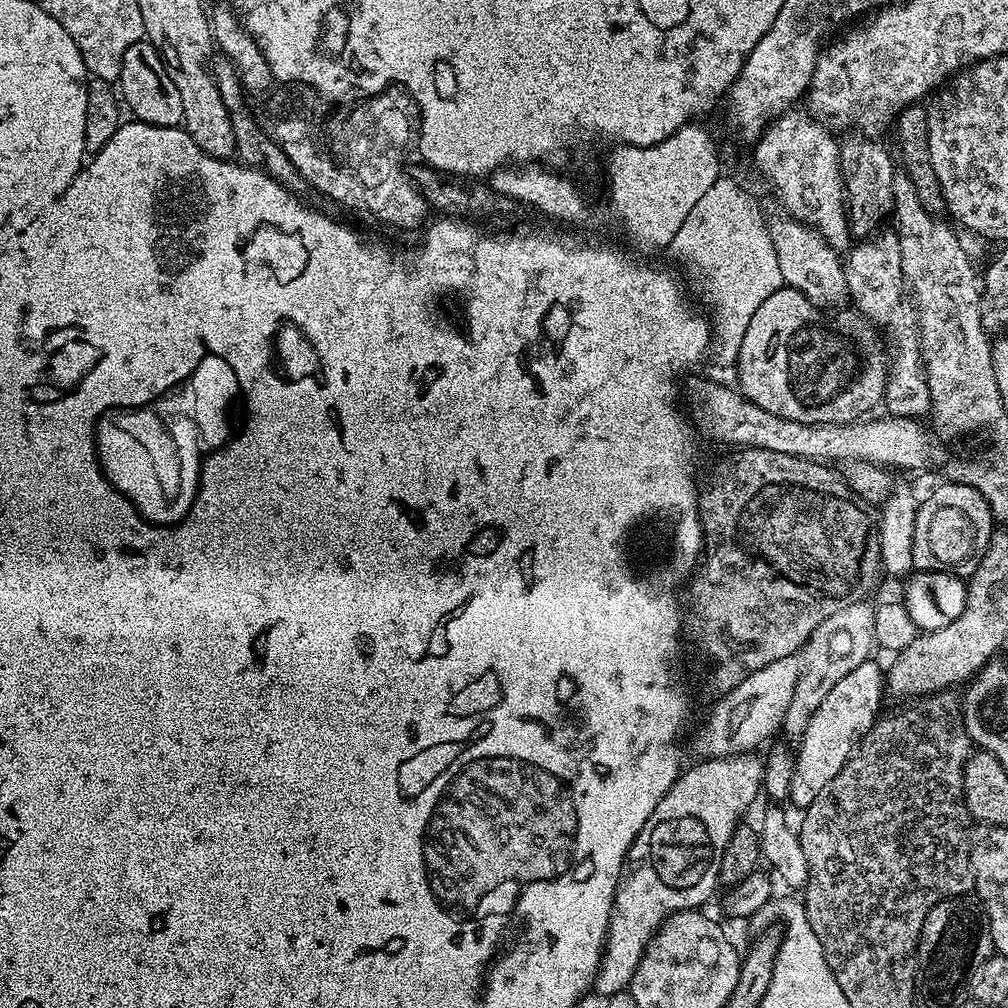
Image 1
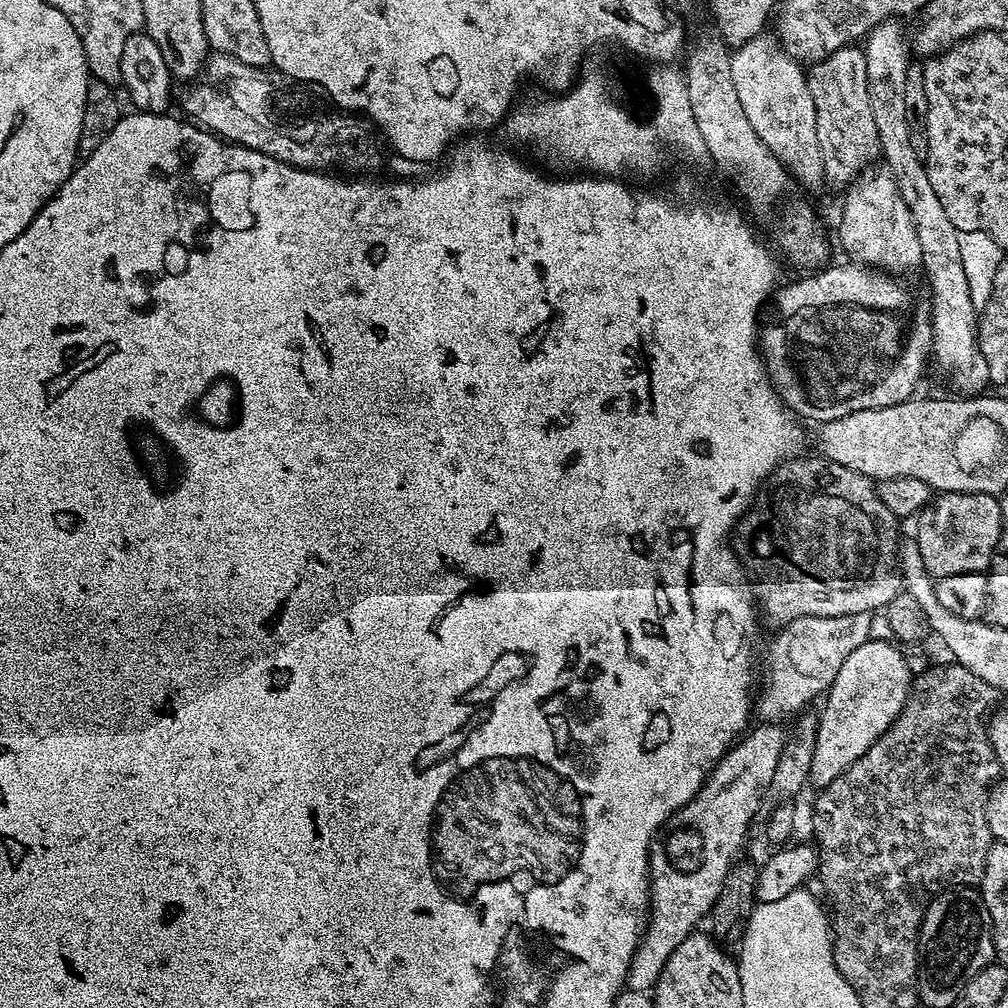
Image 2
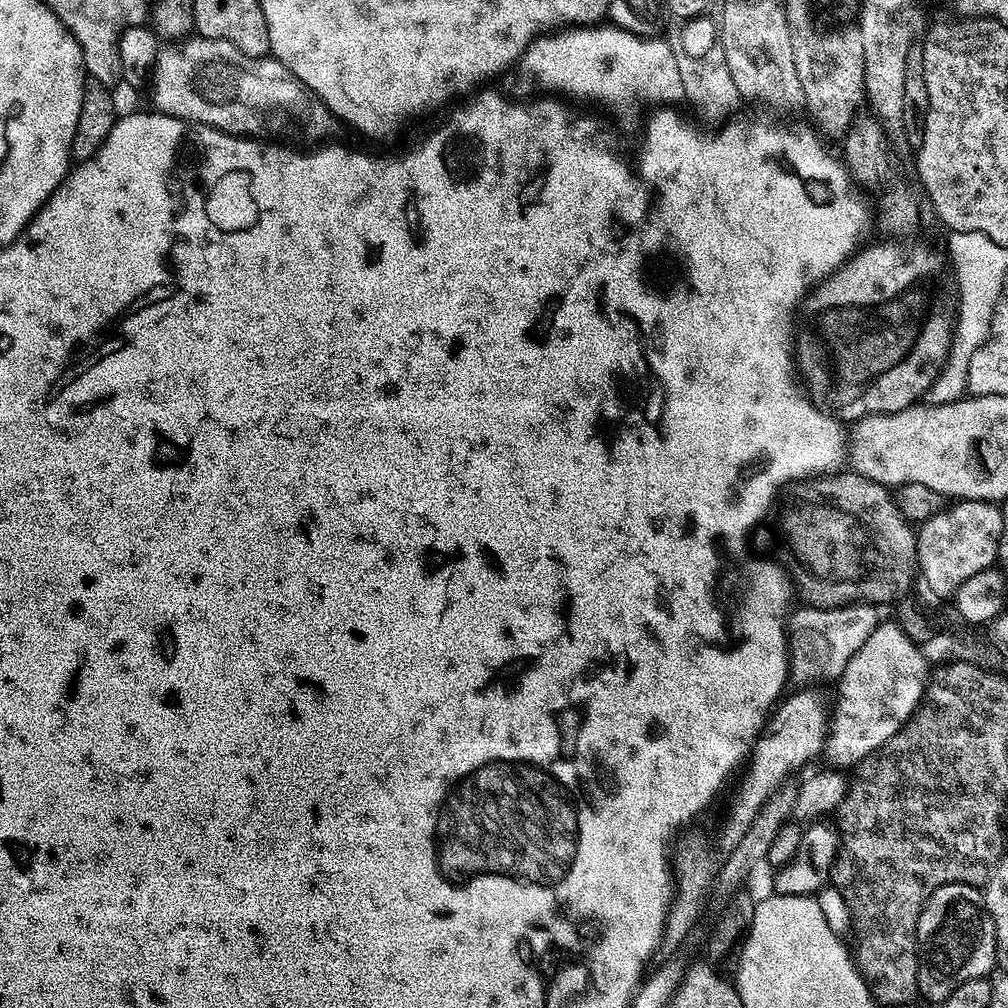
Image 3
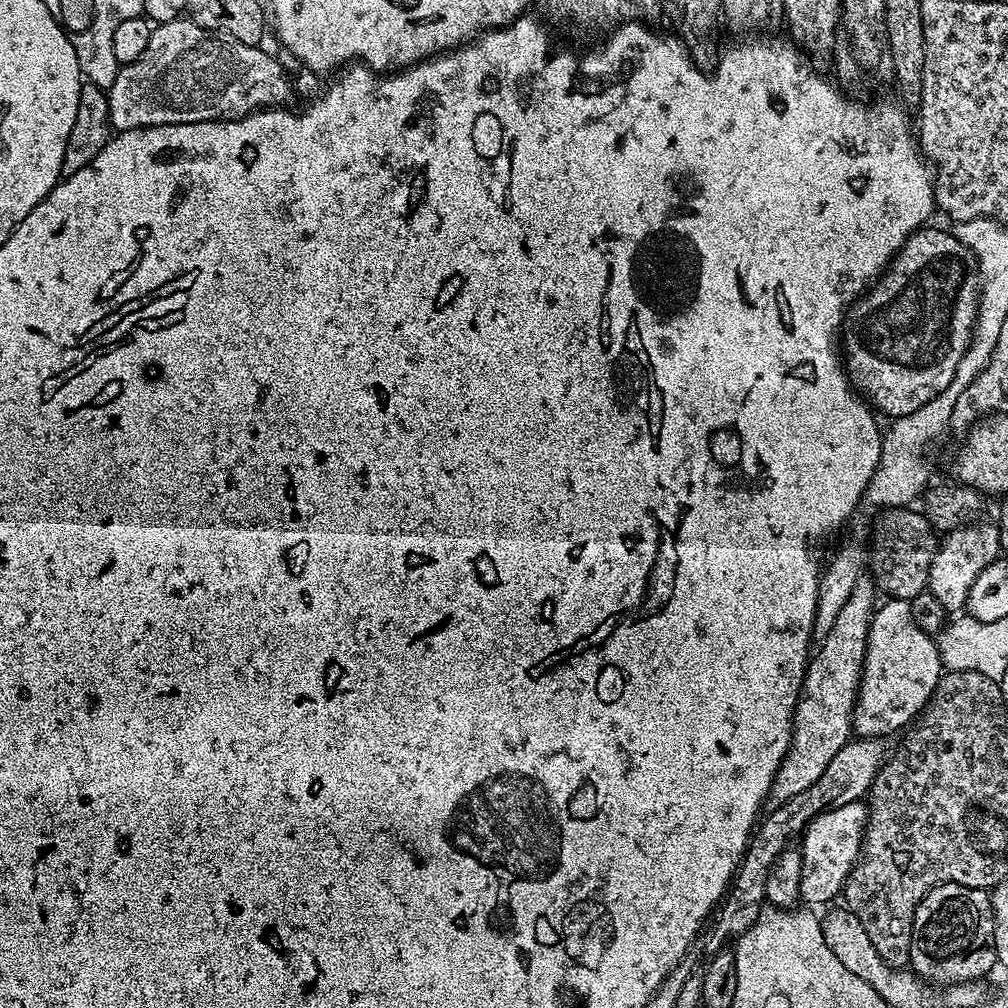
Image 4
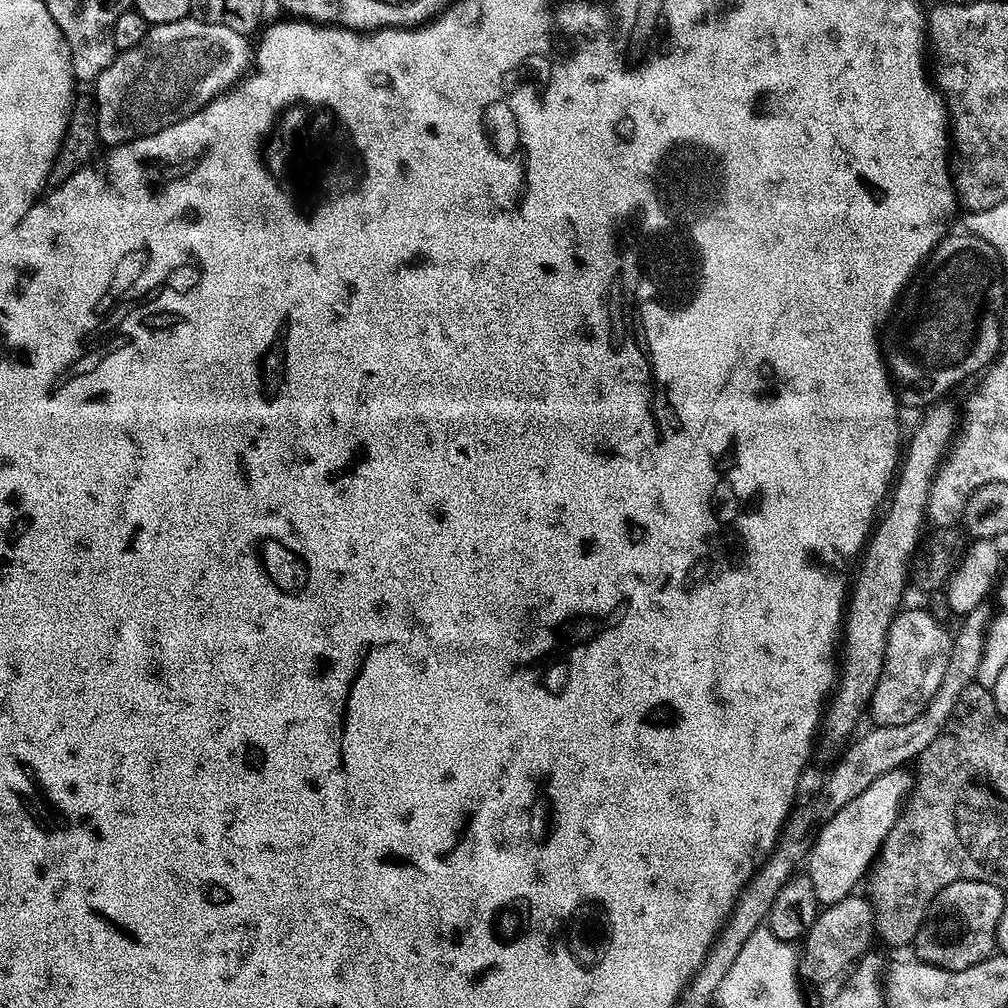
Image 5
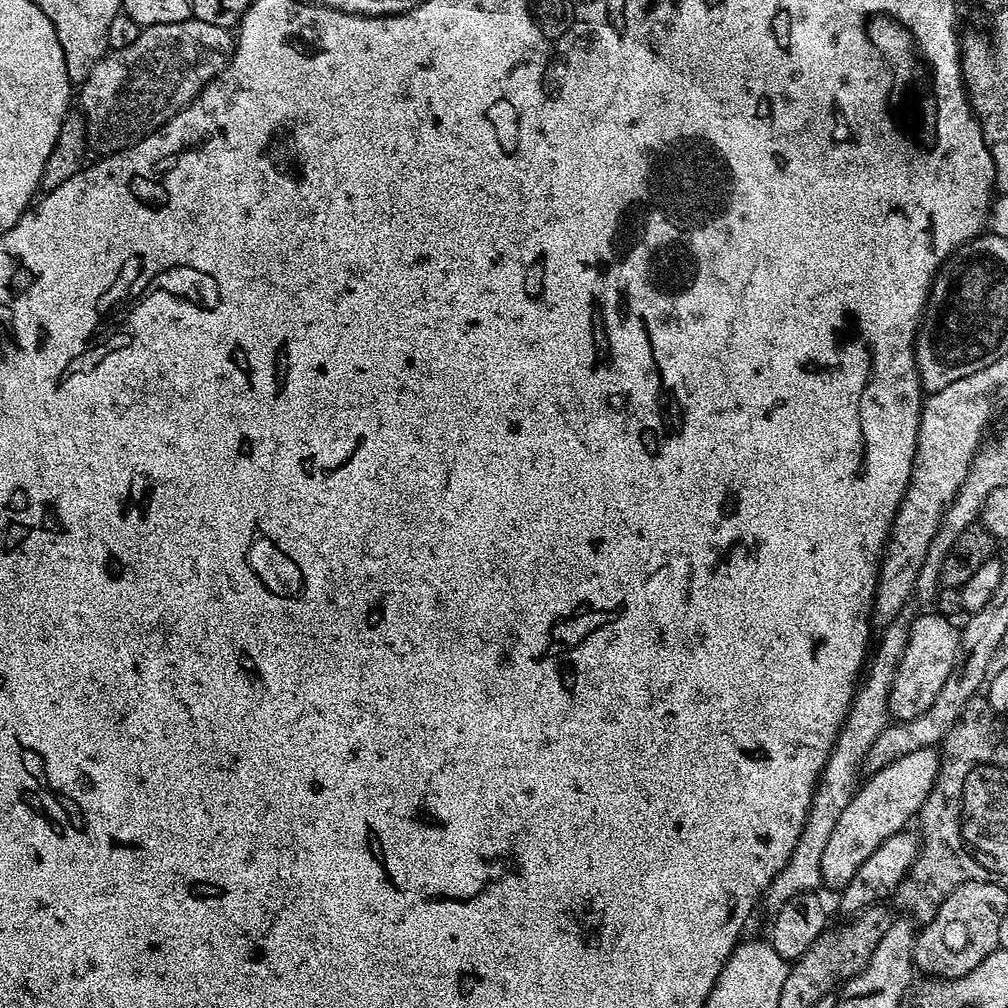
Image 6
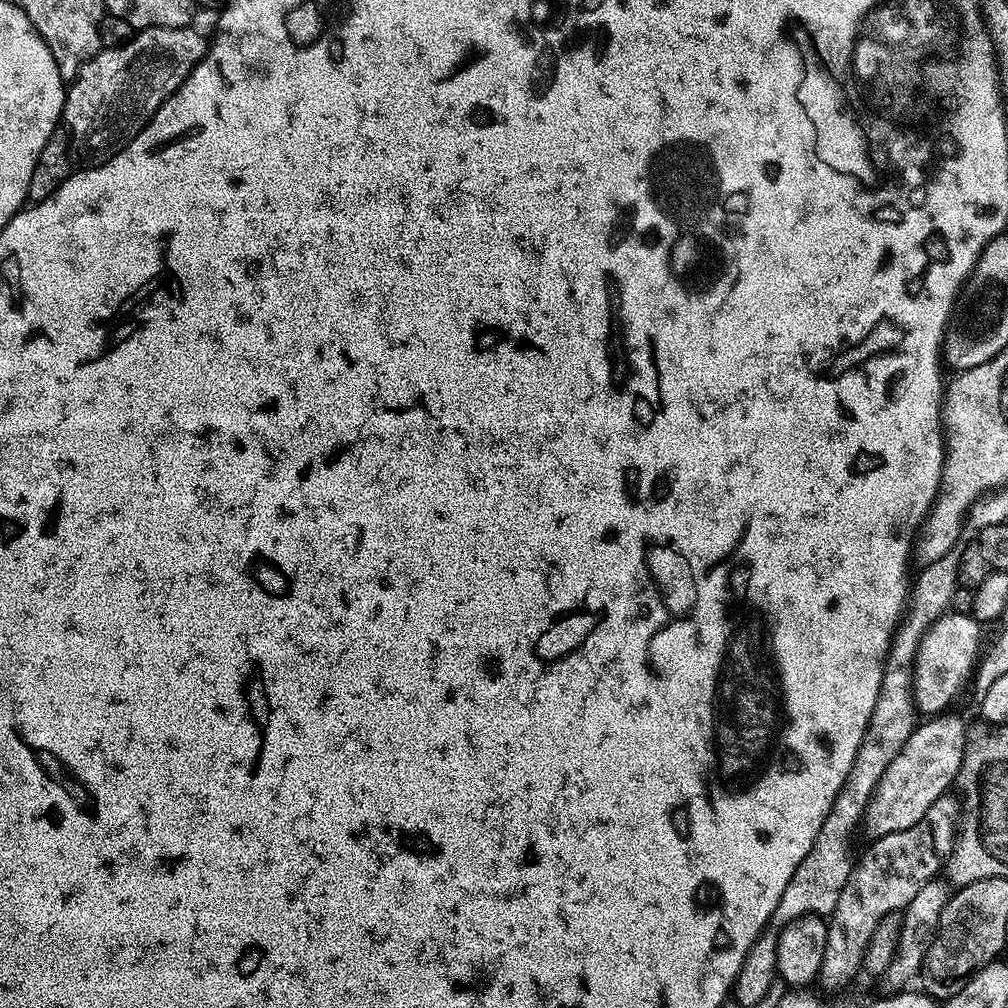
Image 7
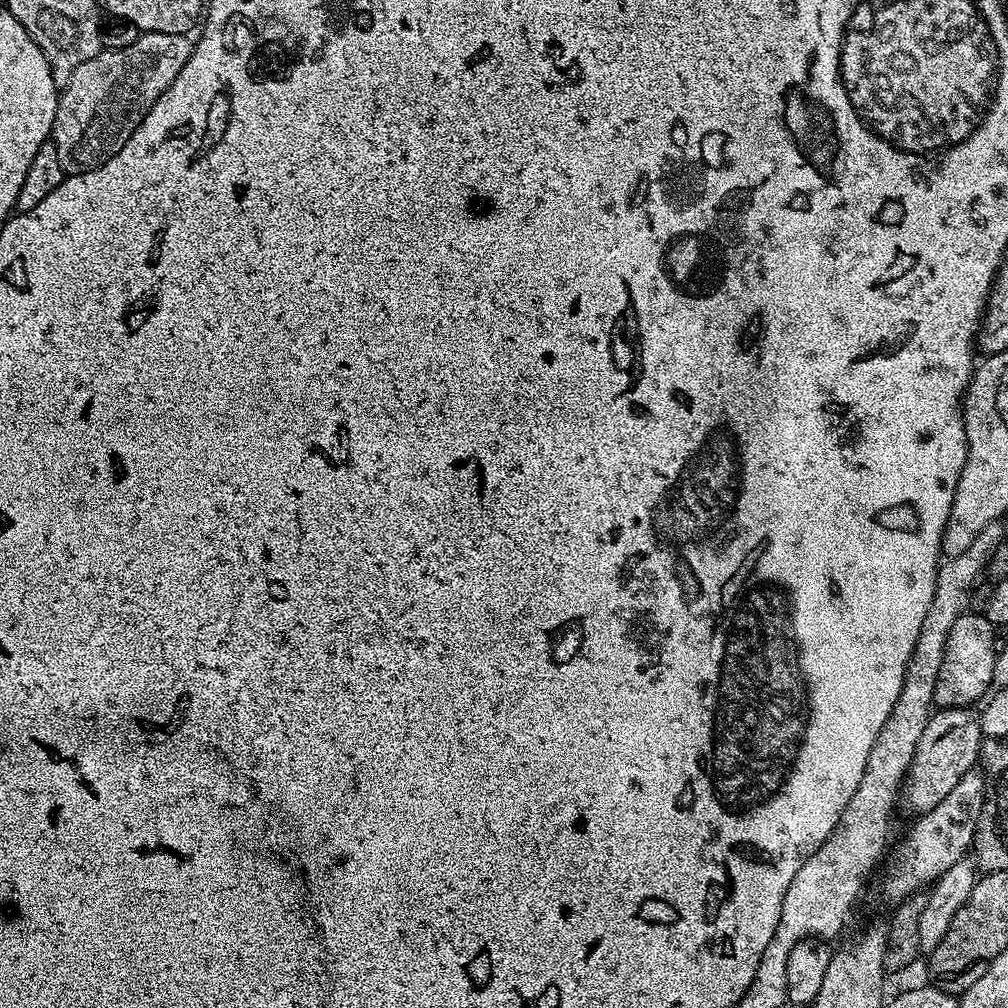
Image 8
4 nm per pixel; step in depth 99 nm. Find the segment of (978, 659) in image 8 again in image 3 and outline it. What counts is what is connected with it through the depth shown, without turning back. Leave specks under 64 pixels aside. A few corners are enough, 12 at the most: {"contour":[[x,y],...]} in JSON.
{"contour":[[882,622],[838,677],[823,755],[848,770],[916,713],[930,664]]}

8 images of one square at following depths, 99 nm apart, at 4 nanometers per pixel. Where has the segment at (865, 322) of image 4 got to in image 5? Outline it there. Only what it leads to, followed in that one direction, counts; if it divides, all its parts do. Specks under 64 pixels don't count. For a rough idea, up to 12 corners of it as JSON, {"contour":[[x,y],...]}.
{"contour":[[949,234],[882,336],[901,405],[927,409],[1000,348],[1005,265]]}

